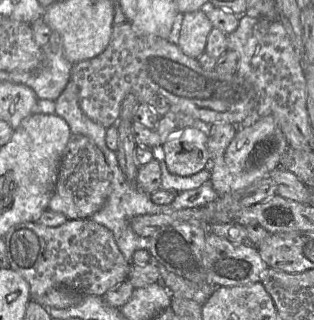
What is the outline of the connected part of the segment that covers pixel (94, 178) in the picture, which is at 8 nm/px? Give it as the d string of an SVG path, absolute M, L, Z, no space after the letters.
M71 134L60 161L55 191L48 210L63 213L68 220L87 219L105 204L112 173L103 152L88 137Z

